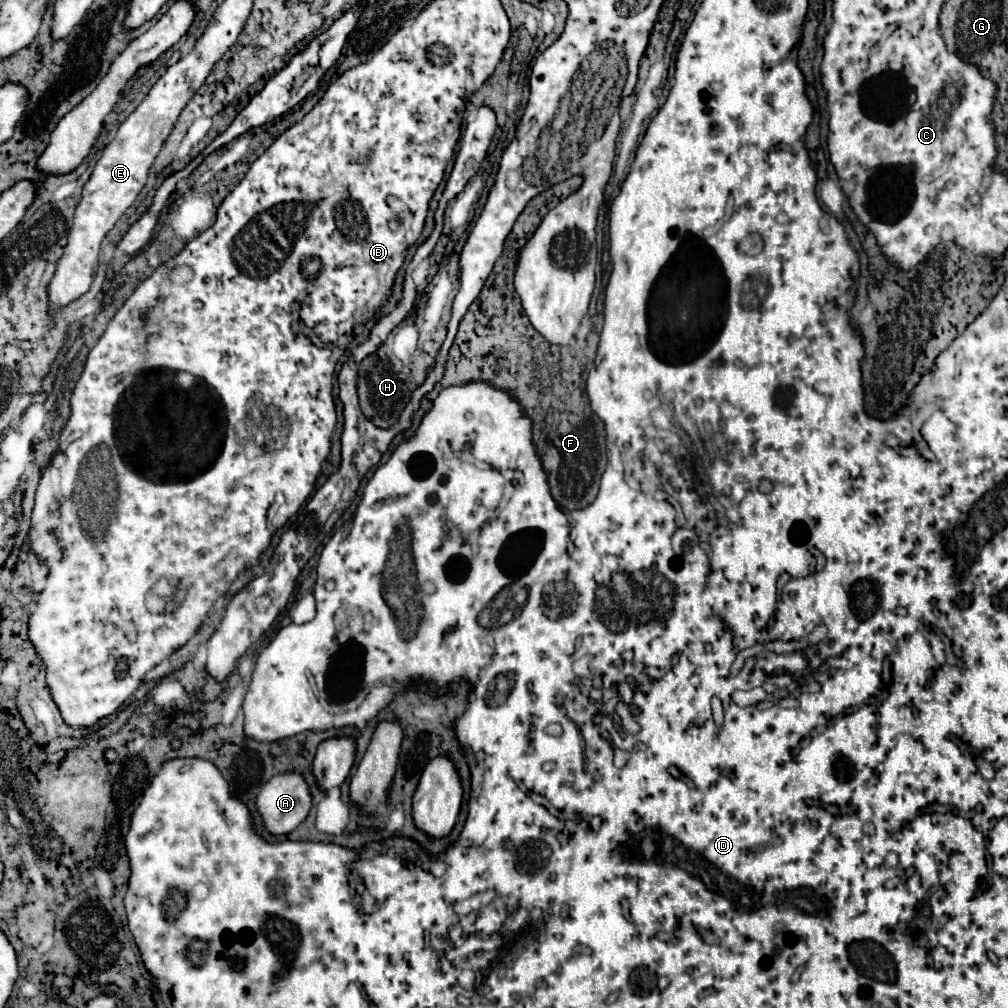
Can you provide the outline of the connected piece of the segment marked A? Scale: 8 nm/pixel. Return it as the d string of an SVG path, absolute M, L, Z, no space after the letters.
M282 772L272 776L256 798L264 826L272 834L292 832L310 812L310 786L300 772Z

